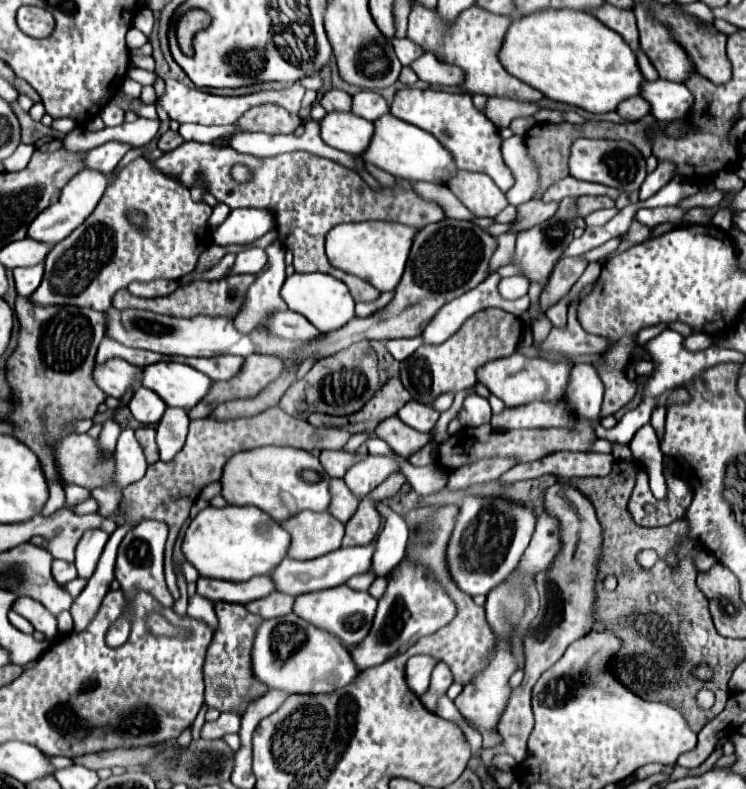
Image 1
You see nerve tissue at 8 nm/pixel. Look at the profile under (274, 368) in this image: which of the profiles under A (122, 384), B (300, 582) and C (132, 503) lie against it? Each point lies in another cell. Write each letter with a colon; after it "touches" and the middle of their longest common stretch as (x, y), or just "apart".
A: apart
B: apart
C: touches (199, 418)

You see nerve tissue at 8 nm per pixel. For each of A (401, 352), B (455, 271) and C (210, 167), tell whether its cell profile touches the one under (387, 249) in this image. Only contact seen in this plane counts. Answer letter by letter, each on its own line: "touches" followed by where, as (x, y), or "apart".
A: apart
B: touches (407, 259)
C: touches (360, 221)

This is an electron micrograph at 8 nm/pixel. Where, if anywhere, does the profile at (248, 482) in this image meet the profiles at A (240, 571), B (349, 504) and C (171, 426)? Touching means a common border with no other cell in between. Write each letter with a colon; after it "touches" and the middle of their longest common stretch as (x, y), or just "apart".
A: touches (257, 508)
B: touches (329, 493)
C: apart

